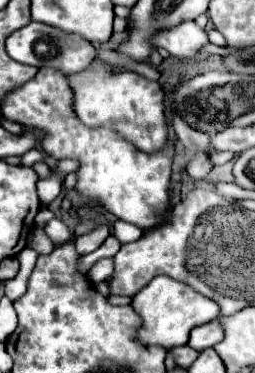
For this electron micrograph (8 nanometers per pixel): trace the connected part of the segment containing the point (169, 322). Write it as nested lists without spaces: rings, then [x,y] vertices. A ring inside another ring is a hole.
[[[168,275],[154,277],[140,293],[136,293],[132,307],[144,319],[144,325],[138,331],[140,341],[146,345],[160,345],[164,349],[186,345],[194,327],[218,319],[220,315],[220,305],[216,301],[200,295],[196,289],[182,281],[174,281]]]

